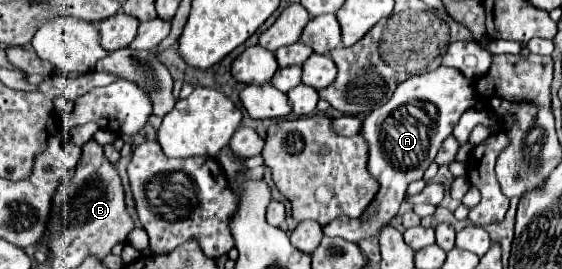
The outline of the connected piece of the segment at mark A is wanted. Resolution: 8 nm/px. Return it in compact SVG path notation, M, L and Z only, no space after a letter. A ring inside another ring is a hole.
M439 66L431 72L411 76L401 82L393 98L381 108L373 110L361 122L361 136L369 146L369 174L379 182L379 190L369 204L369 208L359 218L335 218L323 226L325 236L339 236L349 242L359 242L361 238L377 238L383 226L397 214L403 198L407 196L407 186L415 180L421 180L429 164L433 162L443 140L453 132L455 122L461 114L475 104L475 90L471 80L459 74L453 68ZM371 222L377 222L371 226Z

